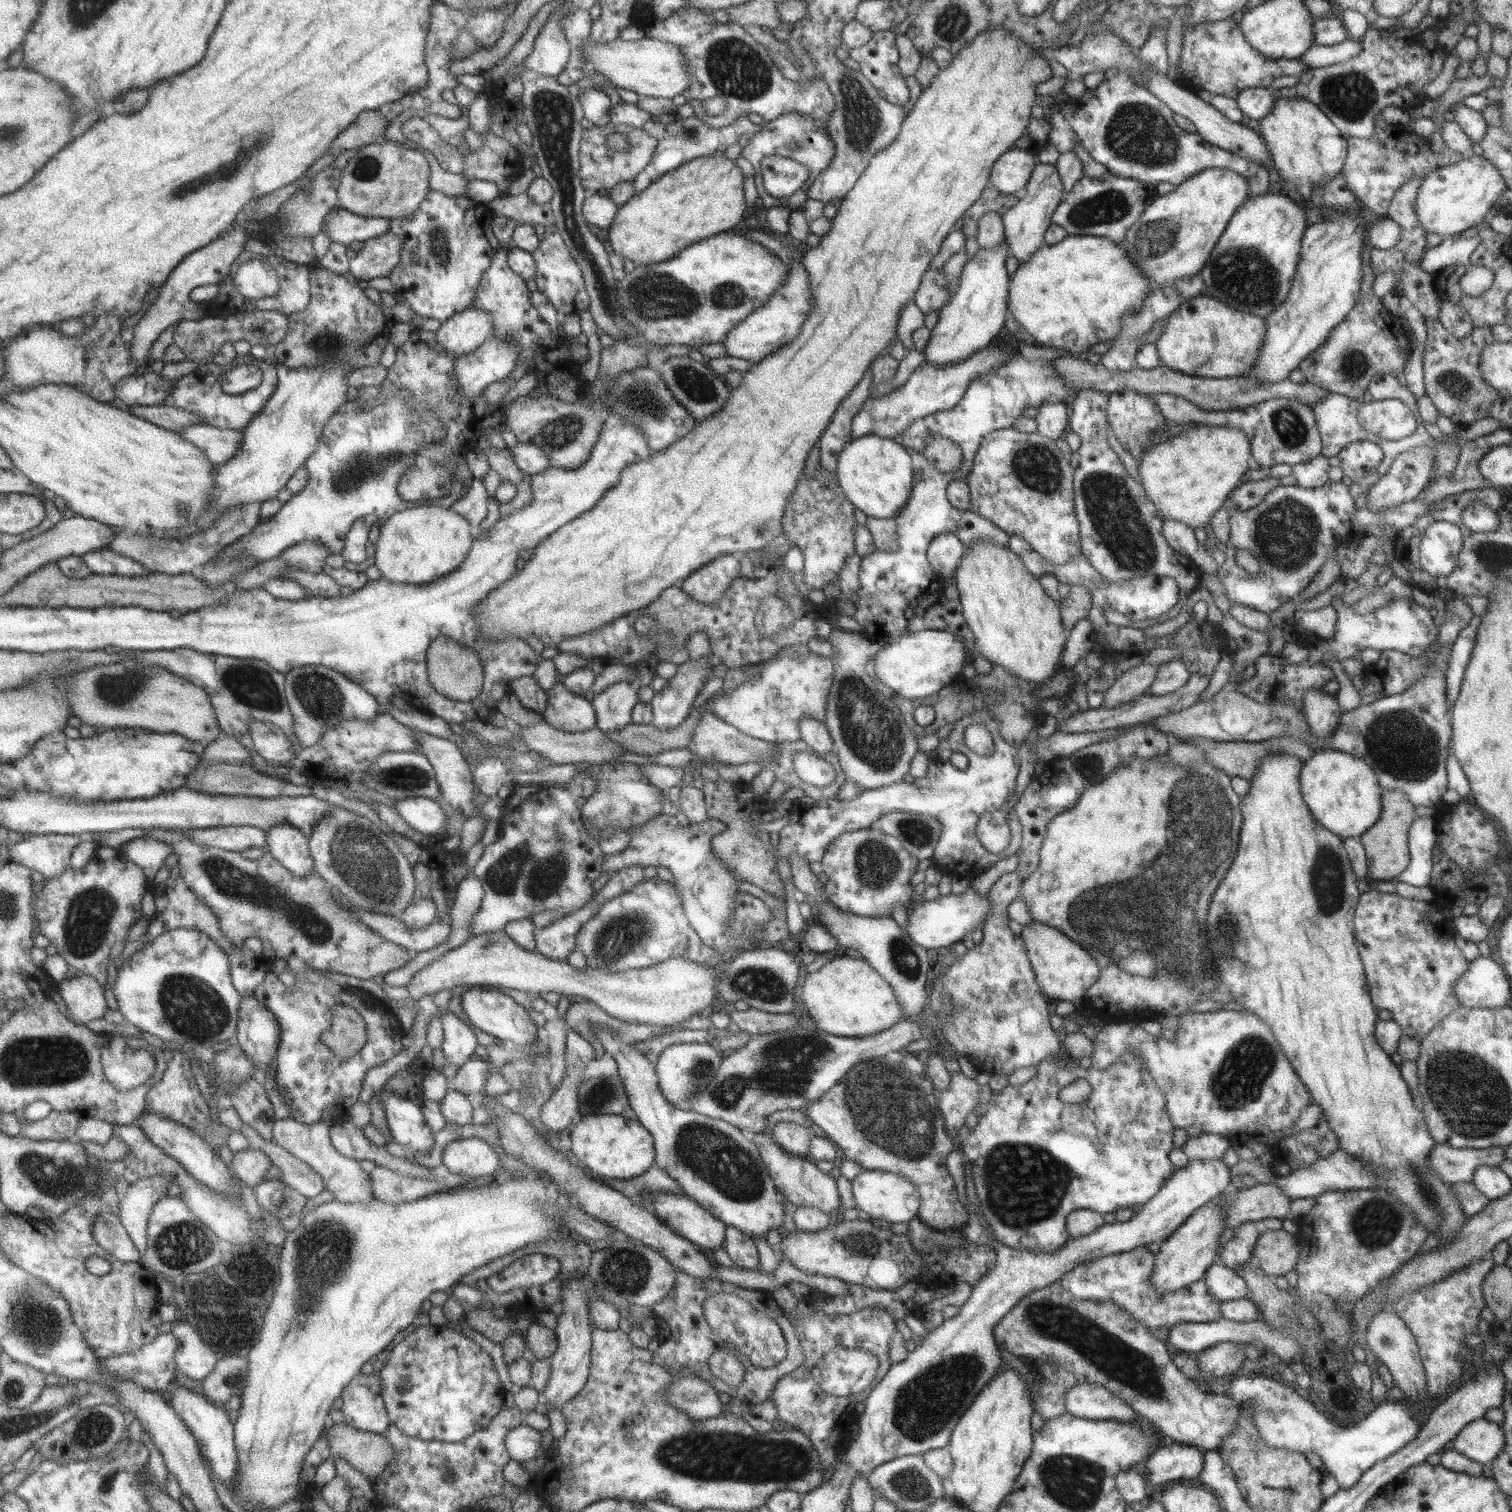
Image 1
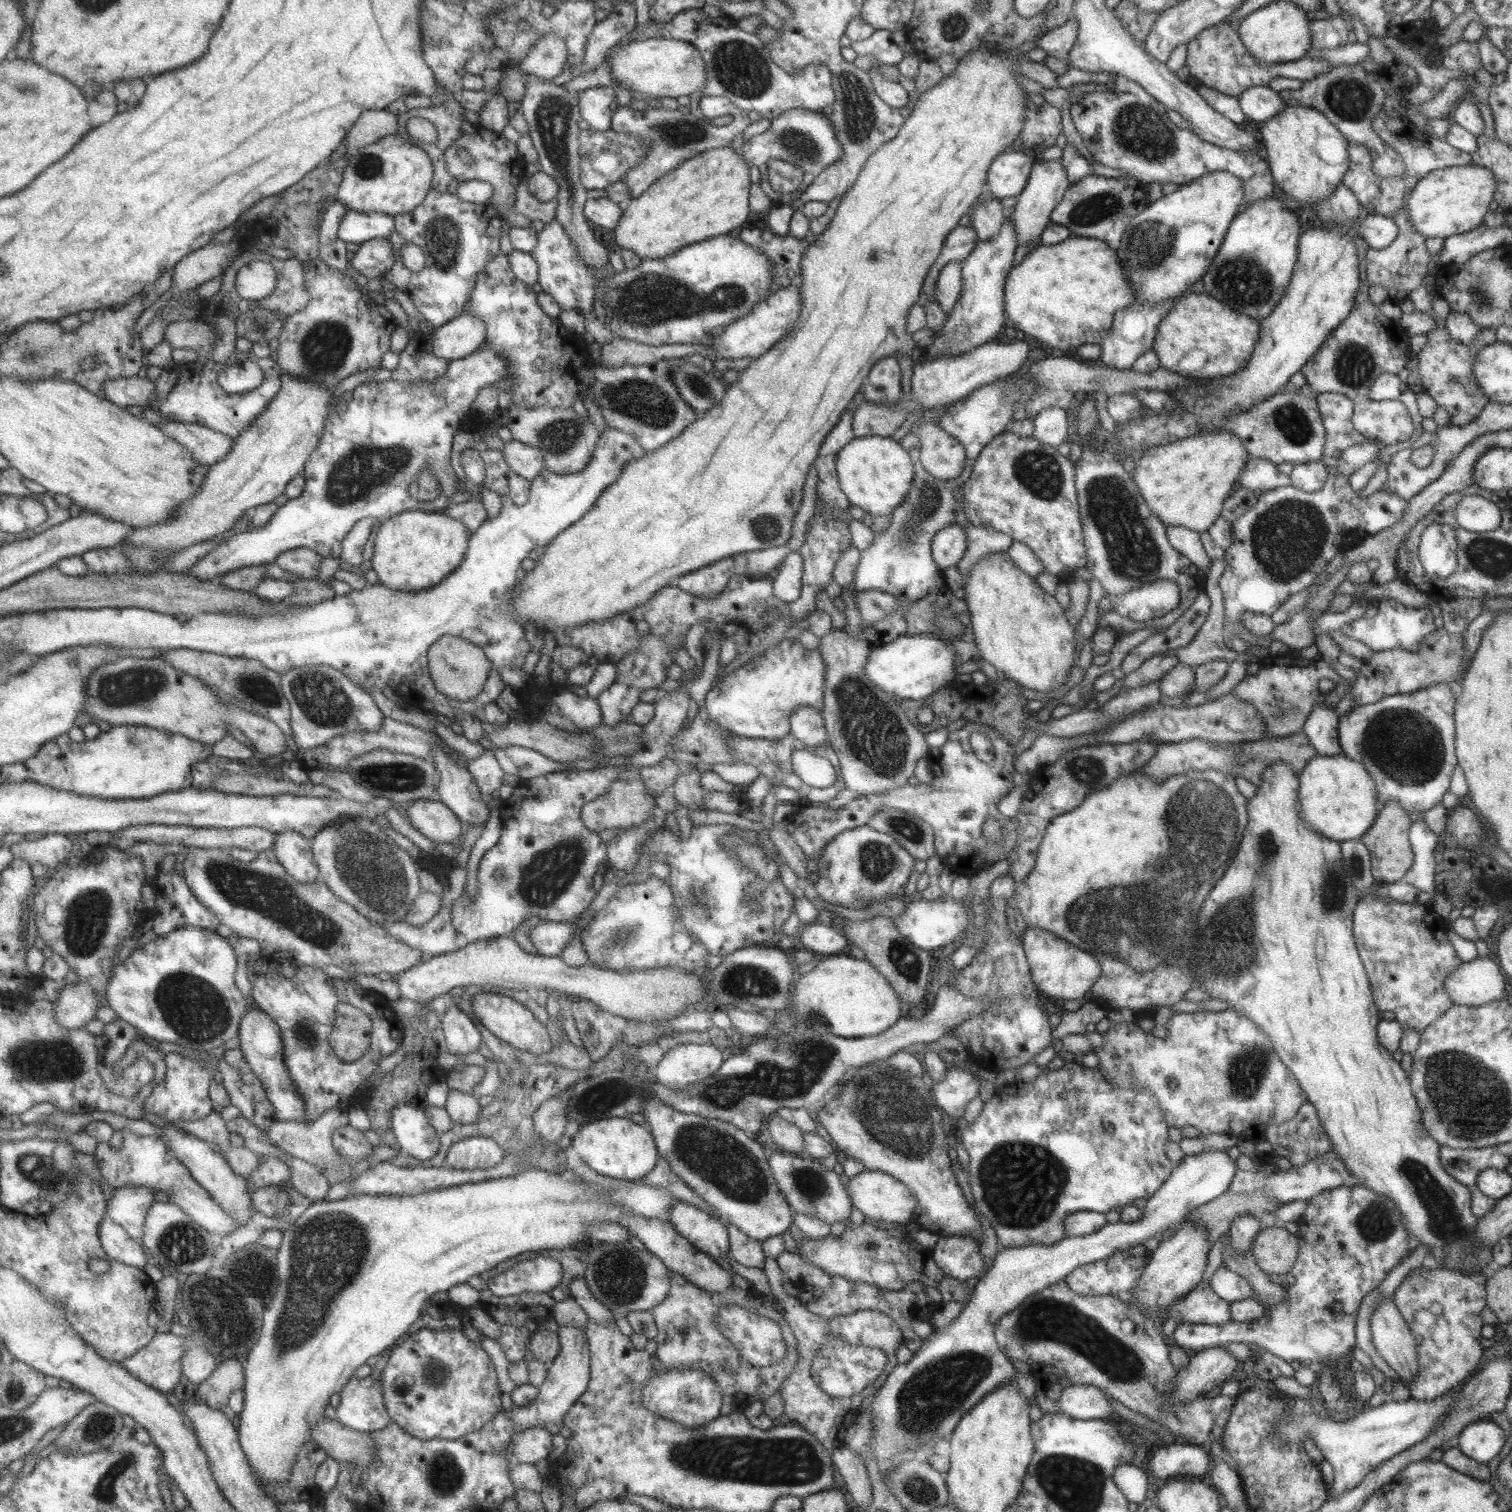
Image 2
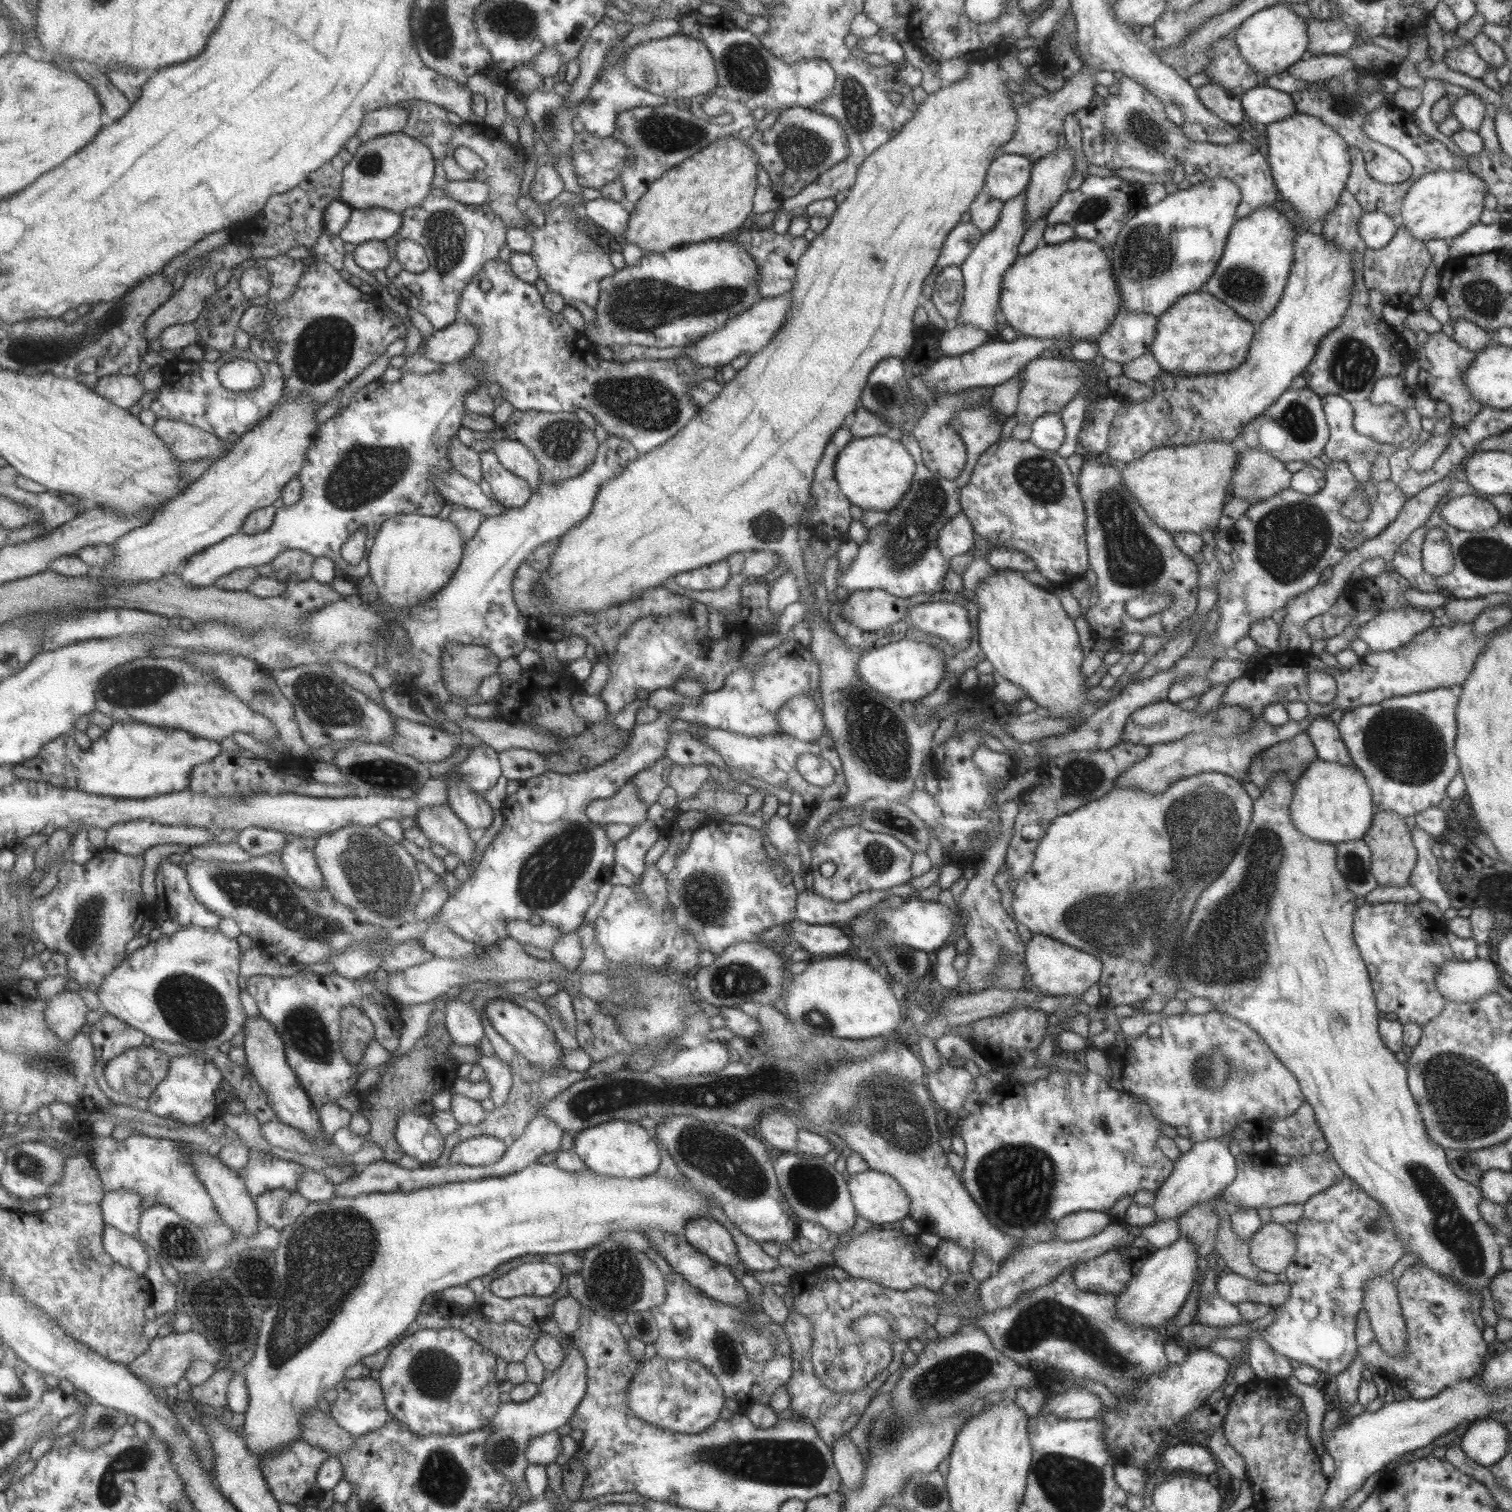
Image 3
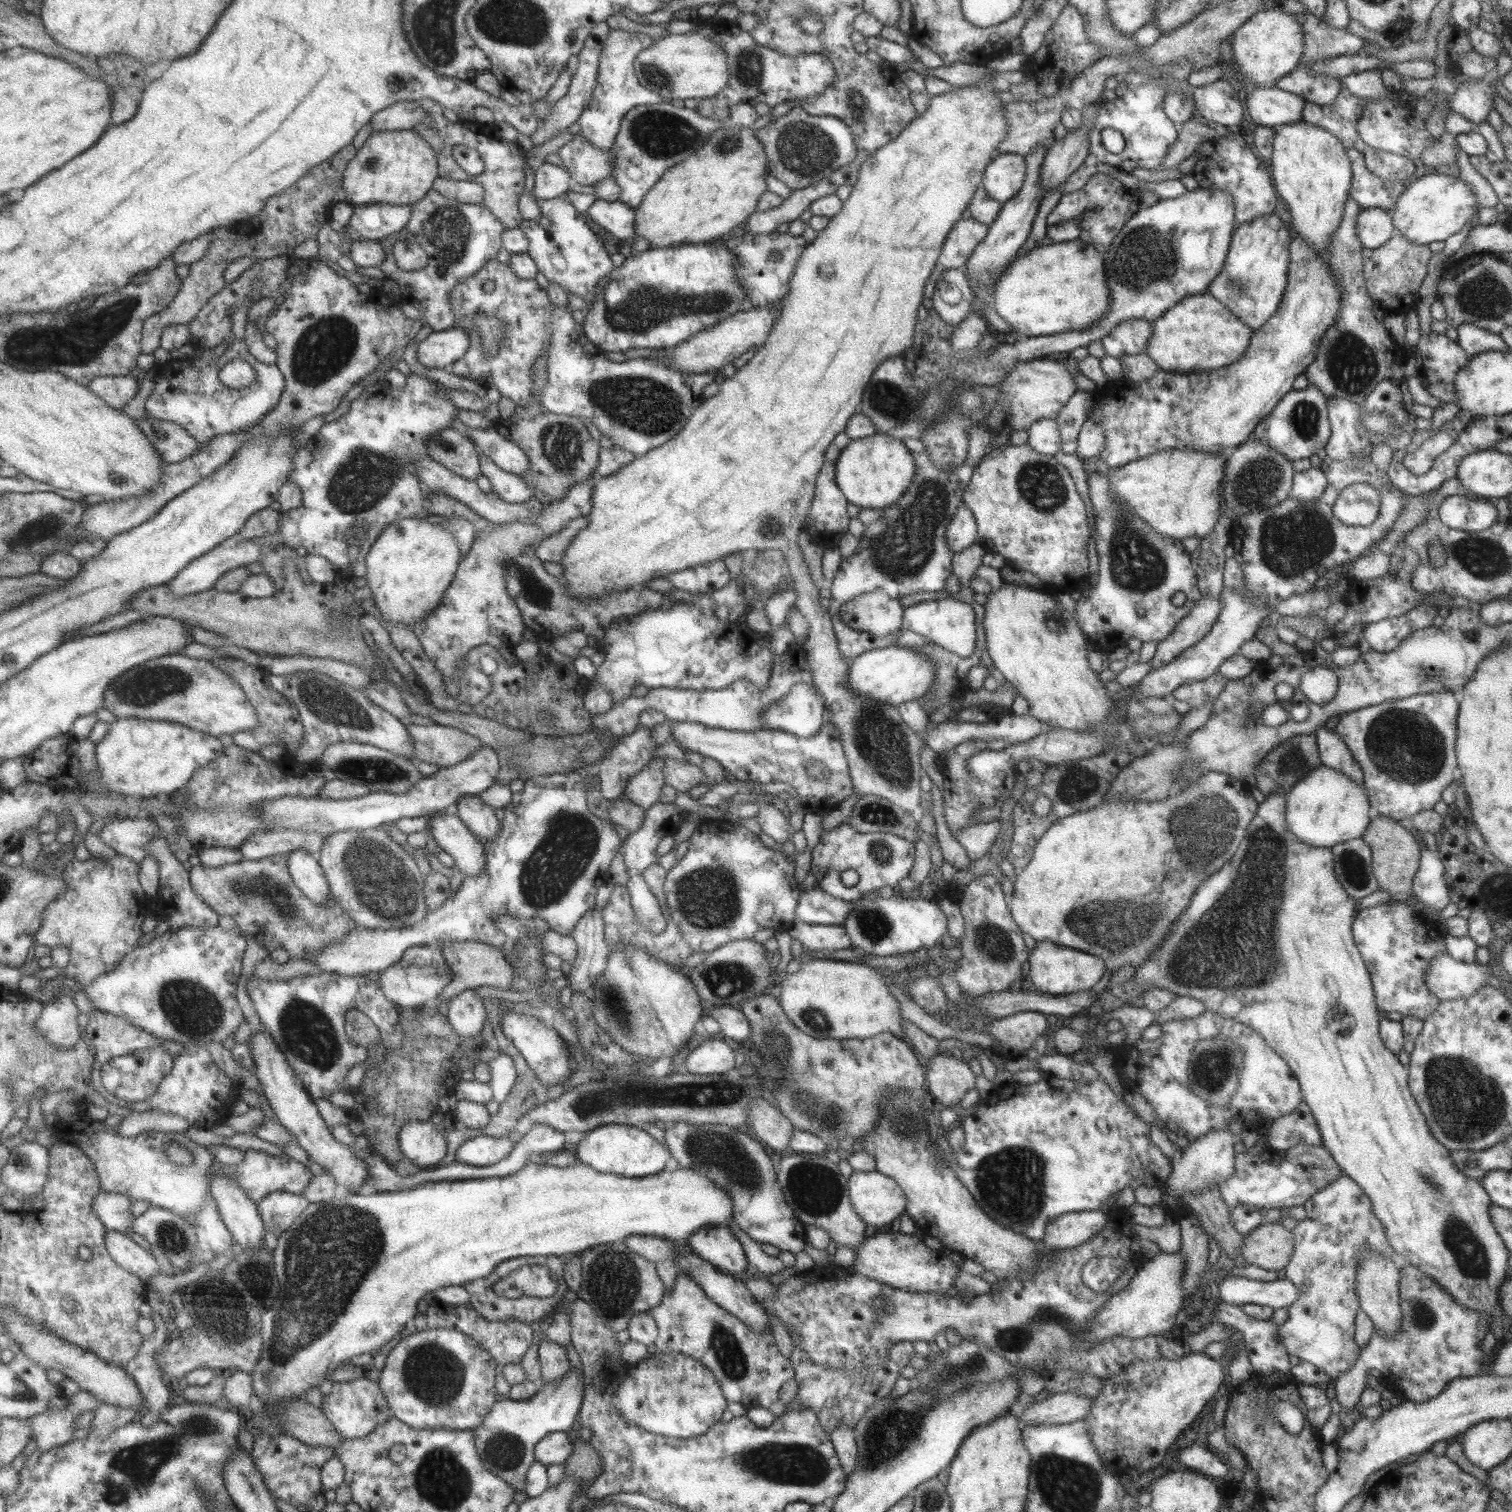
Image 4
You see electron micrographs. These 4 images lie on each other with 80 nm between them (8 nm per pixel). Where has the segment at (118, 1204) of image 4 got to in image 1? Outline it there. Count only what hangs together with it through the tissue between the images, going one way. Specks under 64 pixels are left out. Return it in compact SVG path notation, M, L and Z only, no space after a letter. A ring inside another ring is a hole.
M155 1175L130 1184L121 1200L119 1218L128 1229L141 1254L148 1249L148 1226L157 1202L167 1194L172 1180L165 1175Z

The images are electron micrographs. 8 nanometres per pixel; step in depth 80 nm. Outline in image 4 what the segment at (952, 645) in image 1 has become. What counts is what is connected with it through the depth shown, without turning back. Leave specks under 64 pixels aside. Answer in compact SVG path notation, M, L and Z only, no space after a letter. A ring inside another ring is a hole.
M887 646L886 648L867 650L849 664L848 685L858 695L875 699L881 704L899 706L903 702L918 700L934 683L933 664L929 658L917 650Z

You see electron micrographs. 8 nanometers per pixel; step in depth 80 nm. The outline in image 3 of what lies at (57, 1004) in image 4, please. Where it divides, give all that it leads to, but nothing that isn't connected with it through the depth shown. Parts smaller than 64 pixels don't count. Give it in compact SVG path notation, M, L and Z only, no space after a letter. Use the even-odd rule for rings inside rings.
M67 989L48 1001L48 1023L64 1040L70 1041L83 1030L89 1006L79 991Z

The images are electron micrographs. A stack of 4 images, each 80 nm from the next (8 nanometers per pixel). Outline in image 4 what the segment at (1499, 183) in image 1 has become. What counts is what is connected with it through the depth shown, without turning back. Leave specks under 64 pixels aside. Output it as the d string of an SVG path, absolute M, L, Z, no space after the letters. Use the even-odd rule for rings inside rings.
M1429 174L1408 182L1391 212L1394 230L1409 244L1428 245L1455 235L1476 216L1476 197L1469 184L1451 174Z

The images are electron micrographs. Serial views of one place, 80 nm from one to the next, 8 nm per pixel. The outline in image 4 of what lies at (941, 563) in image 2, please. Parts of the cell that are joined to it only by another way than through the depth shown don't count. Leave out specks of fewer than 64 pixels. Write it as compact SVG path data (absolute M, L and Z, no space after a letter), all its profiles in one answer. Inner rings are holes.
M961 504L945 527L945 544L952 552L961 552L977 542L976 522L971 511Z

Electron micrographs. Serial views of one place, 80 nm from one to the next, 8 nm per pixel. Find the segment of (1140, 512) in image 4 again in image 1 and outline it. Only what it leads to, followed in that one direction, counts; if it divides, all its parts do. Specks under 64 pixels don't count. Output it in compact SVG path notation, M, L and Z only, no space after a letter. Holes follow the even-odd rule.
M1194 424L1156 441L1144 451L1138 475L1147 498L1162 517L1184 522L1193 529L1209 523L1230 492L1252 466L1249 437L1238 428Z

